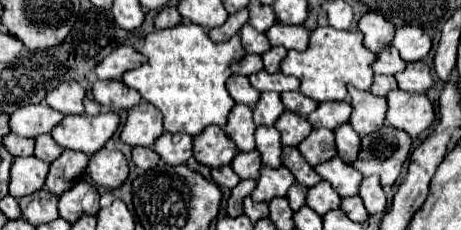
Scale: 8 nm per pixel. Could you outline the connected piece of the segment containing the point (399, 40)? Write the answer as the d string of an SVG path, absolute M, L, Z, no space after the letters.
M397 26L391 46L399 50L399 54L401 54L401 58L405 62L415 62L415 60L421 60L421 58L425 58L429 54L431 38L421 28Z

